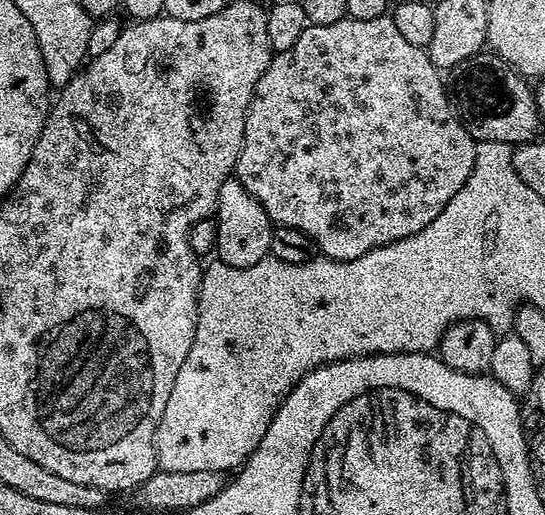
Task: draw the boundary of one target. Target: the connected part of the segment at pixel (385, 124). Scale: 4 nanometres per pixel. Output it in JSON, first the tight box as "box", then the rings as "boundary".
{"box":[234,17,476,262],"boundary":[[[346,17],[336,24],[307,25],[304,36],[300,36],[300,40],[292,44],[292,48],[277,51],[271,57],[264,76],[260,76],[256,84],[254,99],[251,100],[246,113],[242,151],[237,164],[234,165],[234,174],[240,184],[244,184],[244,188],[248,188],[252,196],[256,196],[264,212],[268,212],[271,223],[300,228],[325,257],[347,262],[364,256],[364,252],[372,252],[377,246],[404,240],[432,224],[432,220],[440,216],[444,204],[448,204],[448,200],[452,200],[452,196],[460,192],[464,180],[468,180],[472,172],[476,143],[473,136],[466,131],[462,119],[458,117],[448,93],[447,83],[445,86],[442,78],[443,75],[432,64],[429,53],[421,46],[408,44],[408,40],[400,36],[393,17],[376,20]]]}

